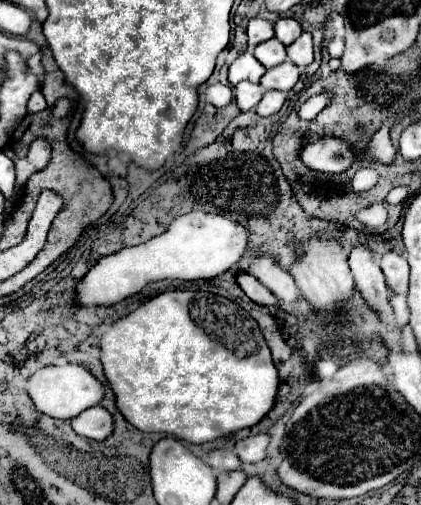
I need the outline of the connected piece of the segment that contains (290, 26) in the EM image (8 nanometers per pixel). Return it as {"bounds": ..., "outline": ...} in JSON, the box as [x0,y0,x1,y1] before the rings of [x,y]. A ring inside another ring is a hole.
{"bounds":[273,17,301,45],"outline":[[[281,17],[273,23],[273,29],[275,29],[275,37],[283,43],[283,45],[291,45],[301,33],[301,25],[295,21],[295,19],[289,19],[289,17]]]}

